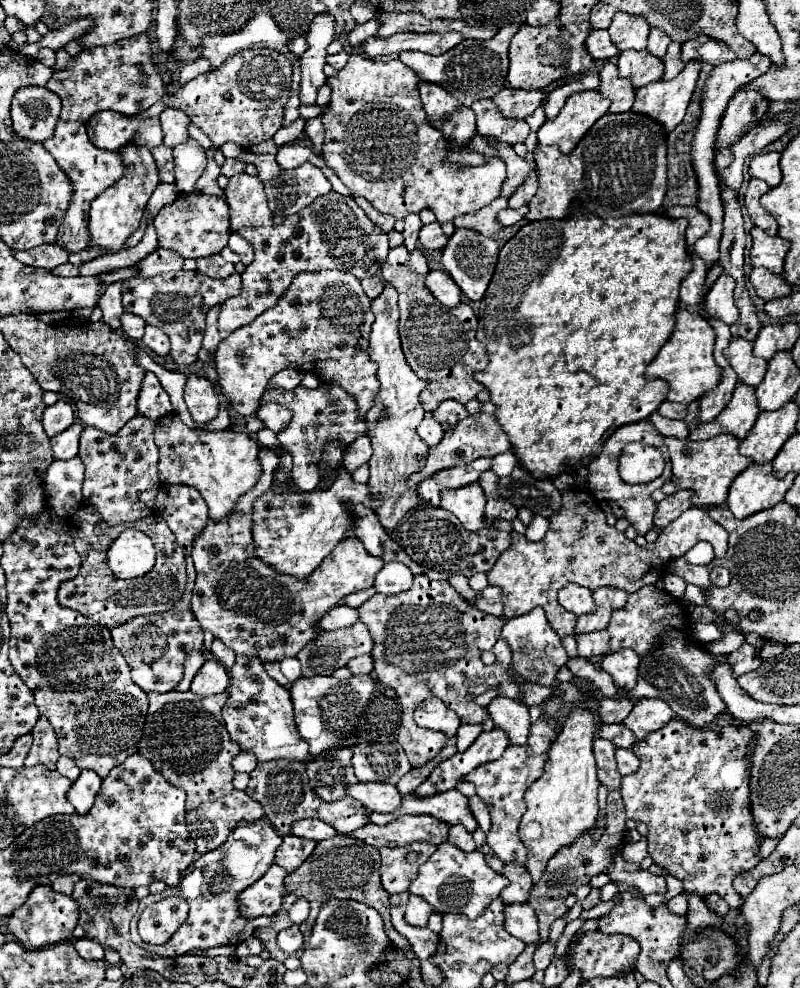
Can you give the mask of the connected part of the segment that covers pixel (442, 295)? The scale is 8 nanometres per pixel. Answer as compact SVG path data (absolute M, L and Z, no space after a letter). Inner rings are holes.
M430 270L430 274L426 276L426 284L428 284L428 290L436 296L436 300L440 300L444 306L448 308L460 306L462 292L446 272Z

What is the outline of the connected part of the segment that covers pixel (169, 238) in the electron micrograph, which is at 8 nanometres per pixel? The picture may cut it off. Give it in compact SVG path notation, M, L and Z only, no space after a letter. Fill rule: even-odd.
M182 192L172 204L164 206L156 218L154 228L162 248L178 252L182 258L202 258L220 252L228 244L228 204L224 198L200 192Z

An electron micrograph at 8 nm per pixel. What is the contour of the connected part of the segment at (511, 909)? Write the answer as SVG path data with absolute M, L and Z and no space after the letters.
M508 904L504 926L512 936L520 938L524 944L540 944L538 920L528 904Z

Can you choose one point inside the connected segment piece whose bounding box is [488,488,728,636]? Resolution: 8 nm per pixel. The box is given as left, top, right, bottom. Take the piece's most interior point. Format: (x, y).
(580, 547)

